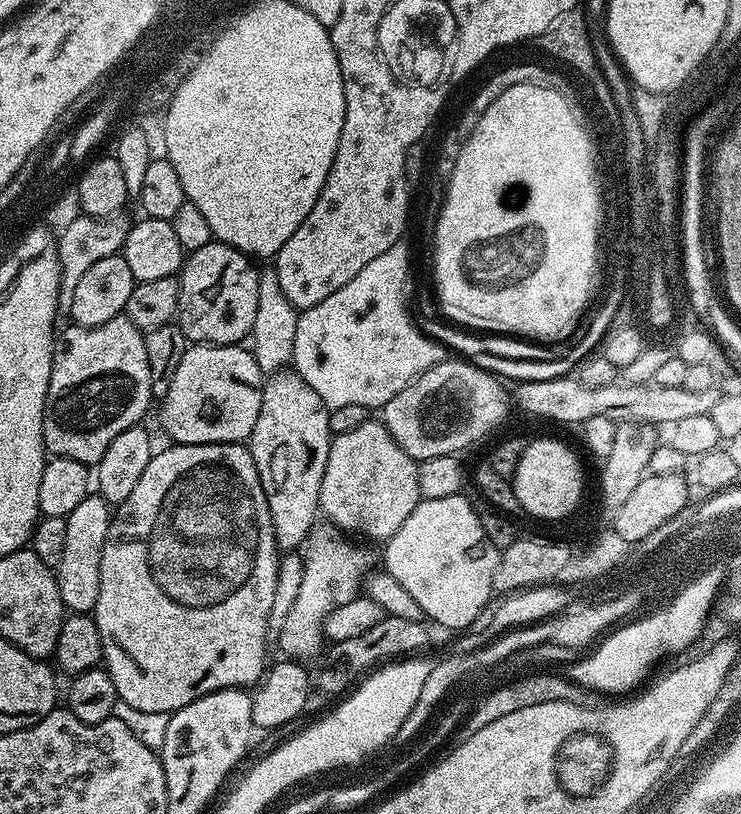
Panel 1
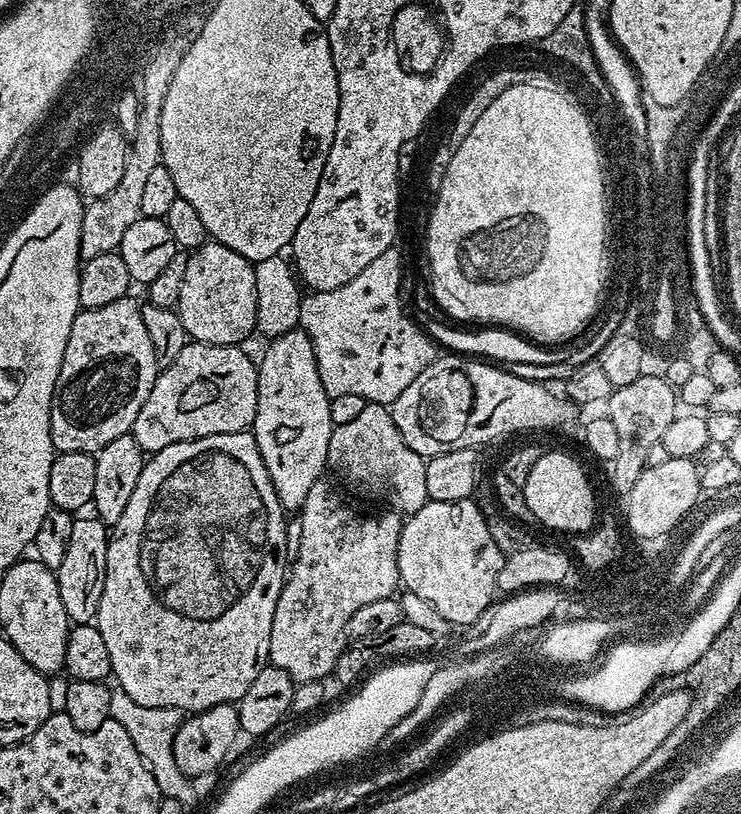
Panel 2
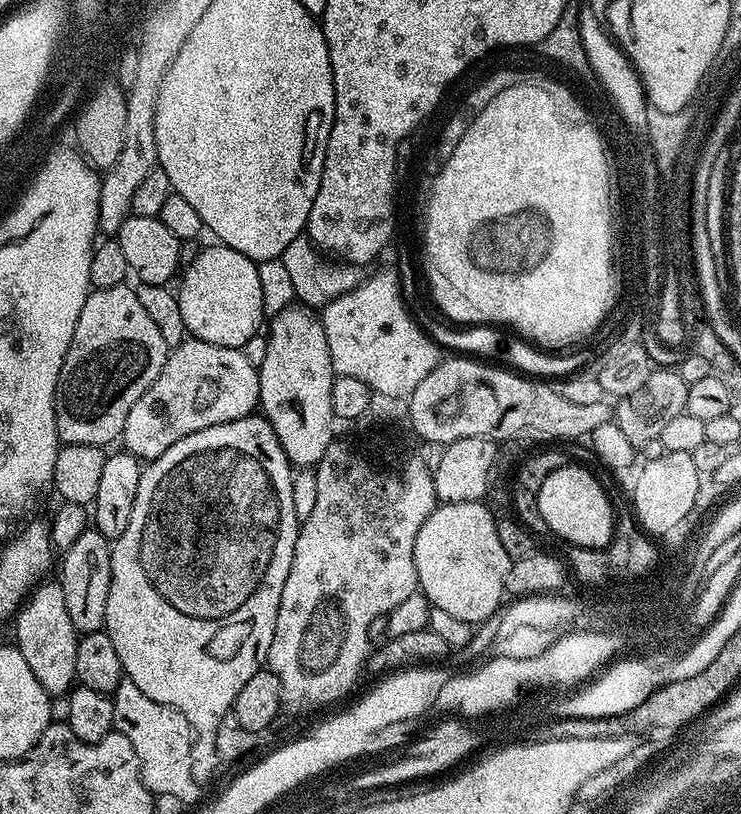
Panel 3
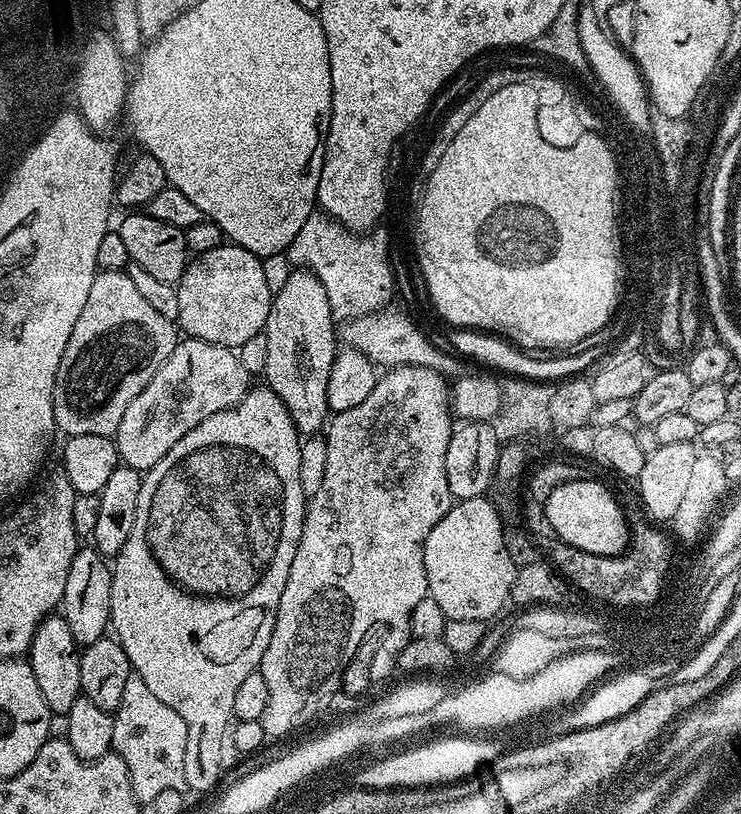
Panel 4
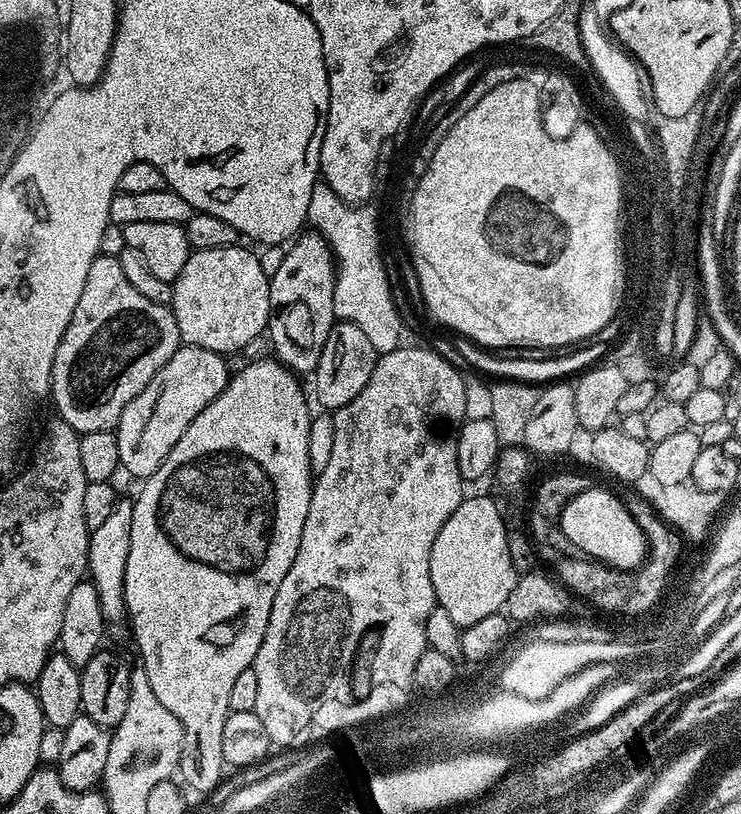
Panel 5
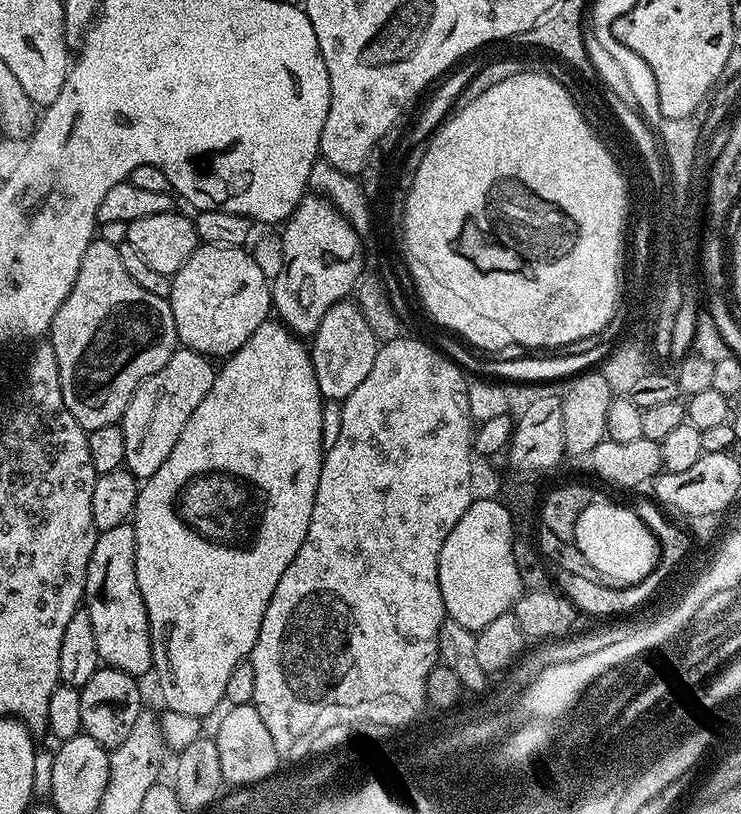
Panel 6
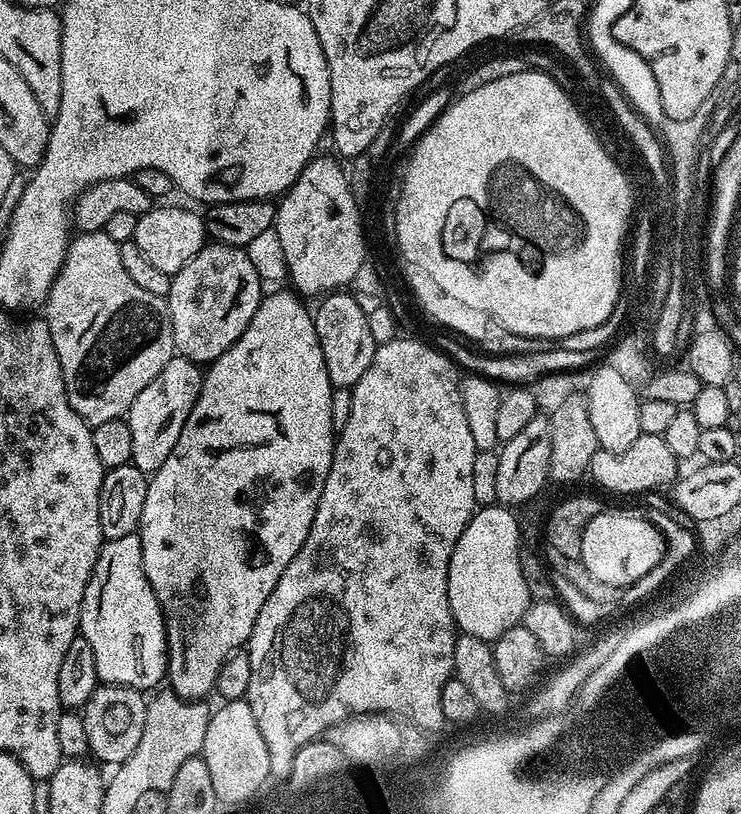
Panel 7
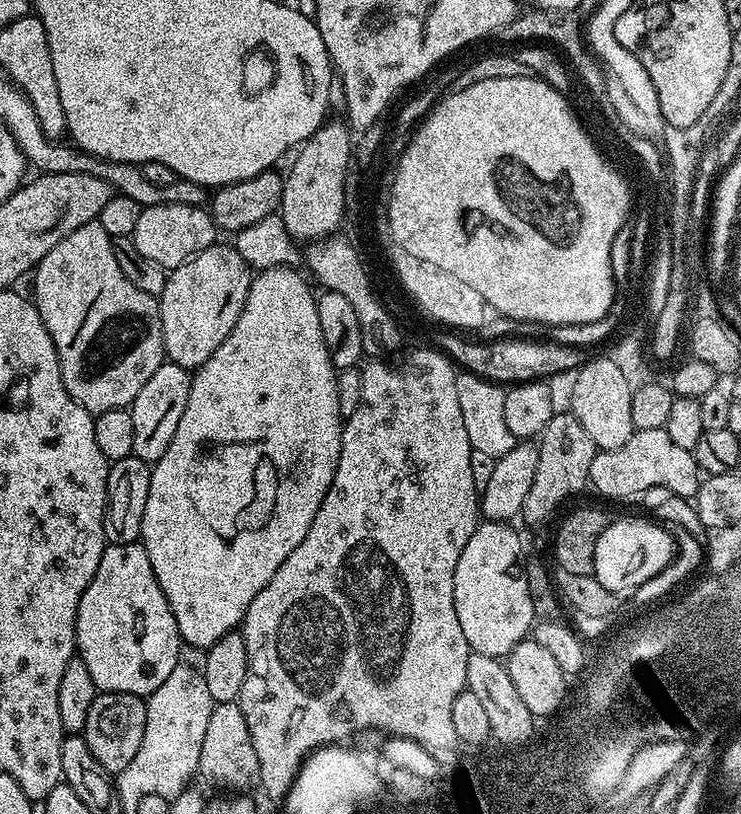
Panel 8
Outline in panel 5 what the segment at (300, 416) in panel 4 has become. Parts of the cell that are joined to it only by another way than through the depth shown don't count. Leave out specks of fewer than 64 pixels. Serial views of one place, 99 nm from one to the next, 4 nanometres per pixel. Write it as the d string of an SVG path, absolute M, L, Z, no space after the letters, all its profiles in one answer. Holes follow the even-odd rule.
M315 230L305 231L297 235L287 245L282 266L270 277L270 318L266 329L267 339L272 339L275 359L297 374L315 373L318 358L322 358L322 346L326 342L326 334L330 334L333 324L337 323L334 314L334 286L336 278L336 258L331 246Z

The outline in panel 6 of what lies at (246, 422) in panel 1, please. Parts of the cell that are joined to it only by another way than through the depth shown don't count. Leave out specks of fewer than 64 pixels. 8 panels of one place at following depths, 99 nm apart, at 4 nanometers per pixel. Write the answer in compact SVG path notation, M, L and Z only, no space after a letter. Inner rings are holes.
M183 346L177 347L176 353L146 382L138 386L138 390L130 398L130 402L124 411L122 427L126 438L126 458L124 467L143 482L151 478L158 466L170 458L170 450L174 450L178 438L182 435L182 429L186 422L190 422L190 414L206 394L210 394L210 386L214 382L217 369L212 368L213 361Z

